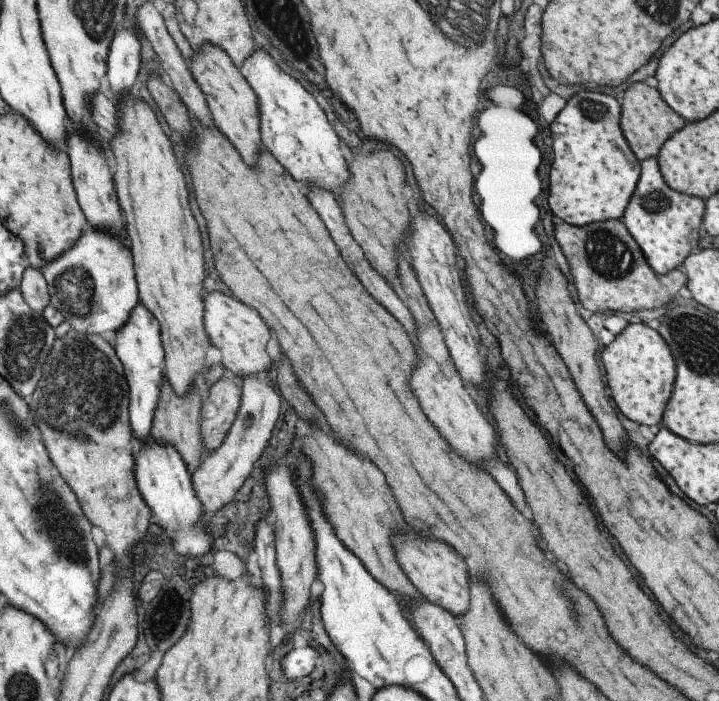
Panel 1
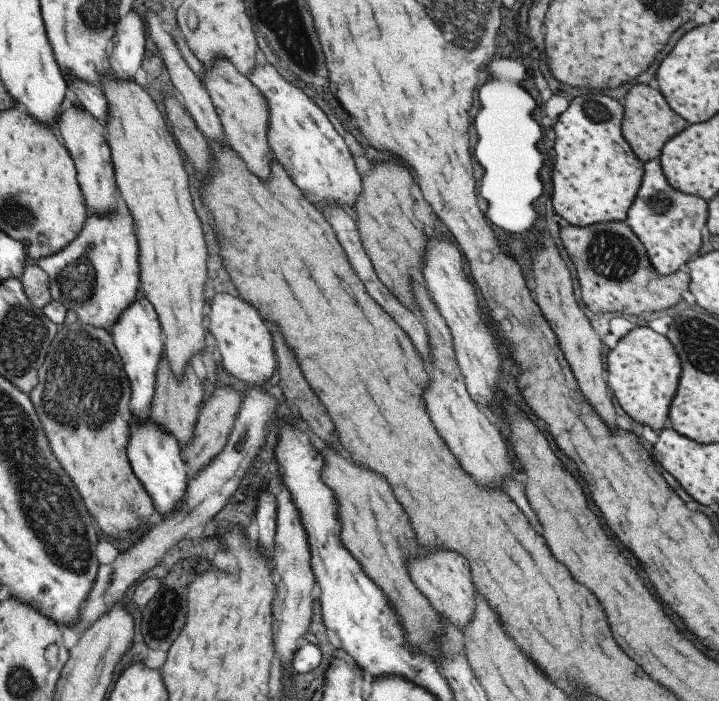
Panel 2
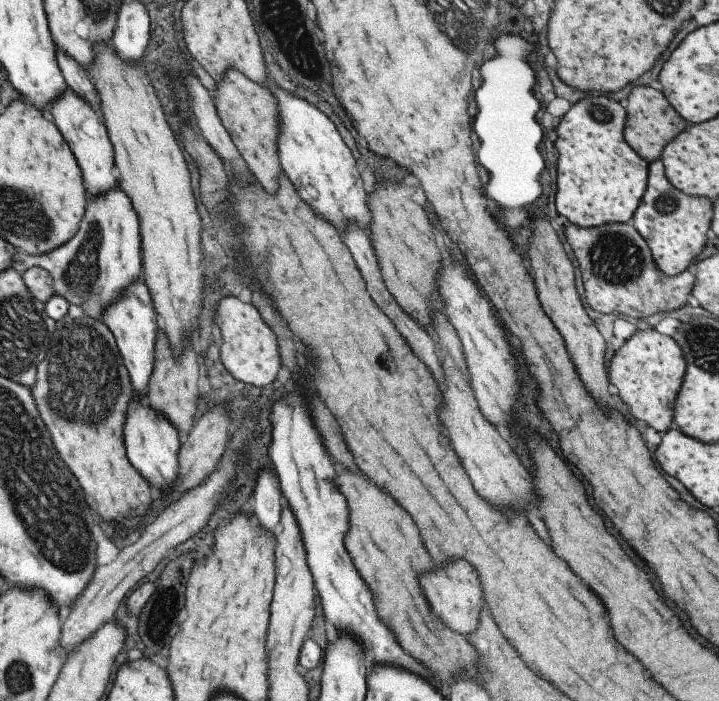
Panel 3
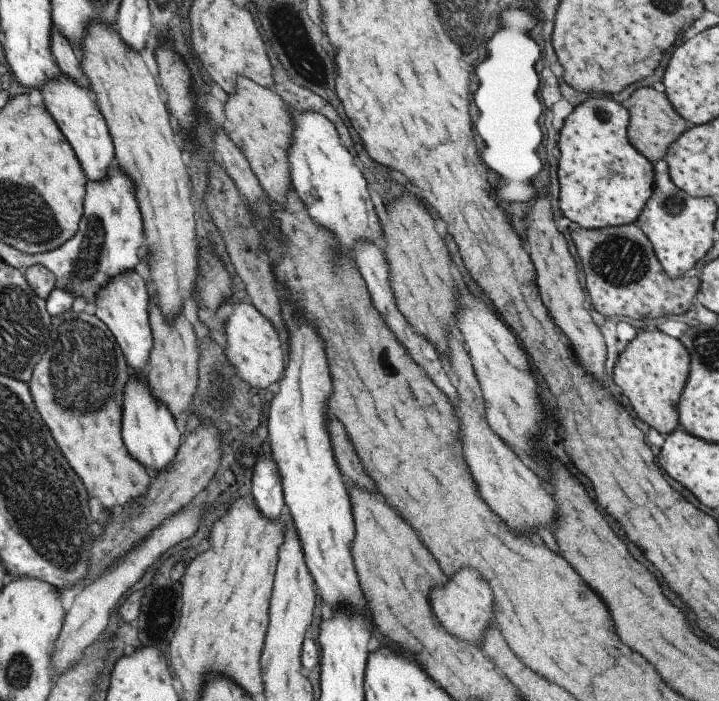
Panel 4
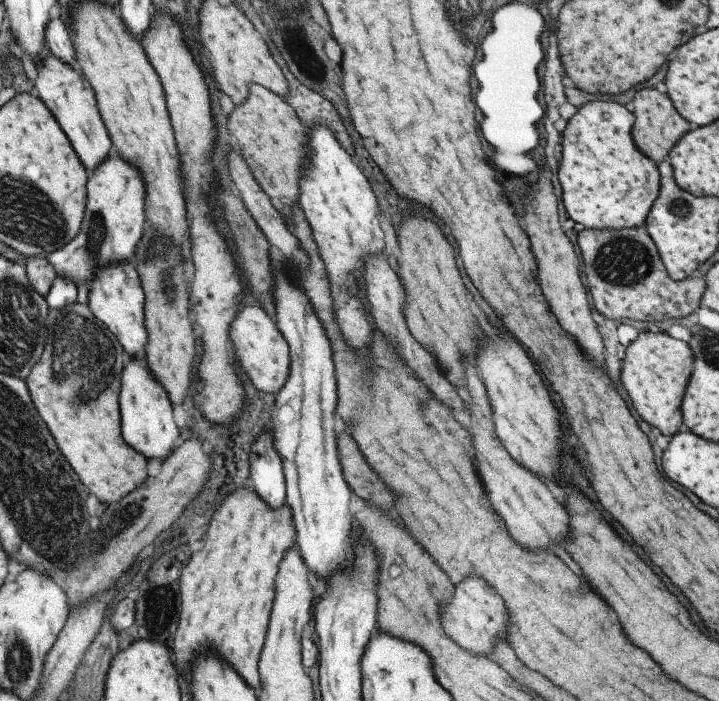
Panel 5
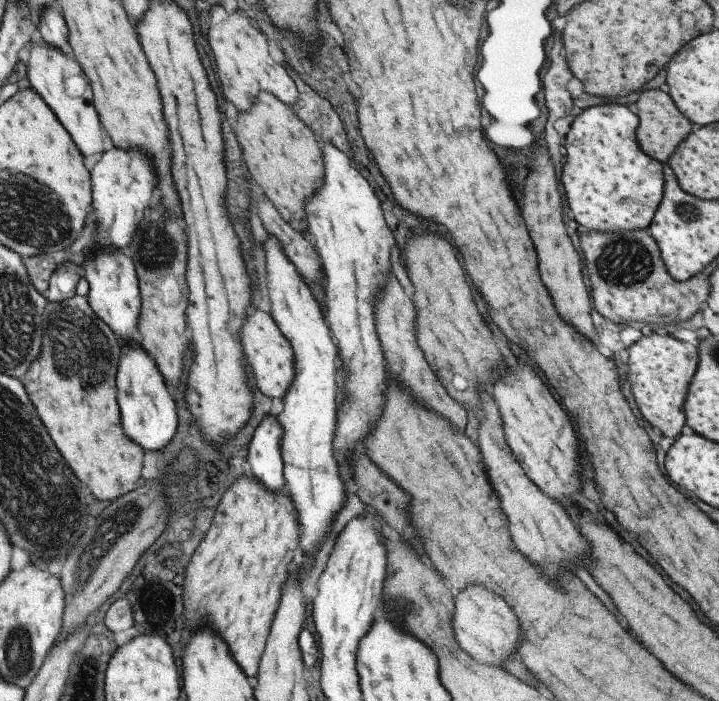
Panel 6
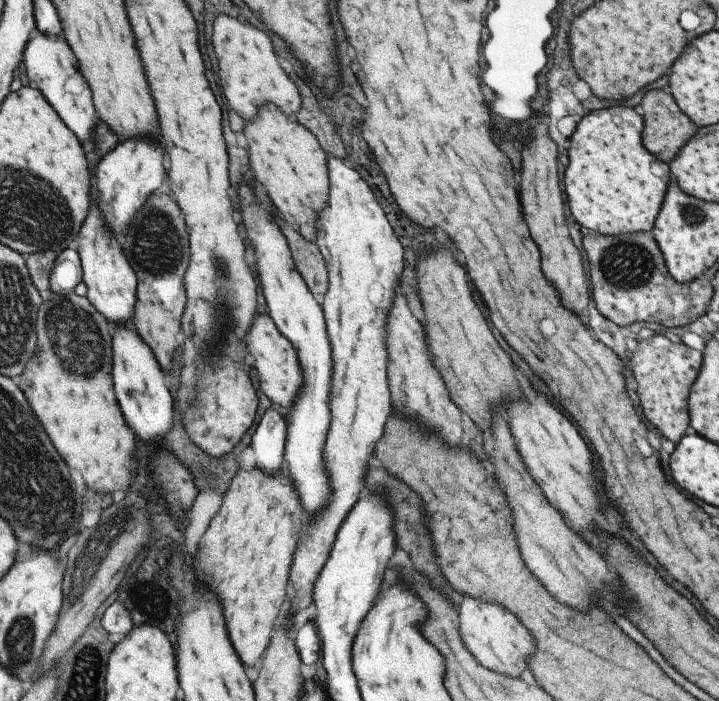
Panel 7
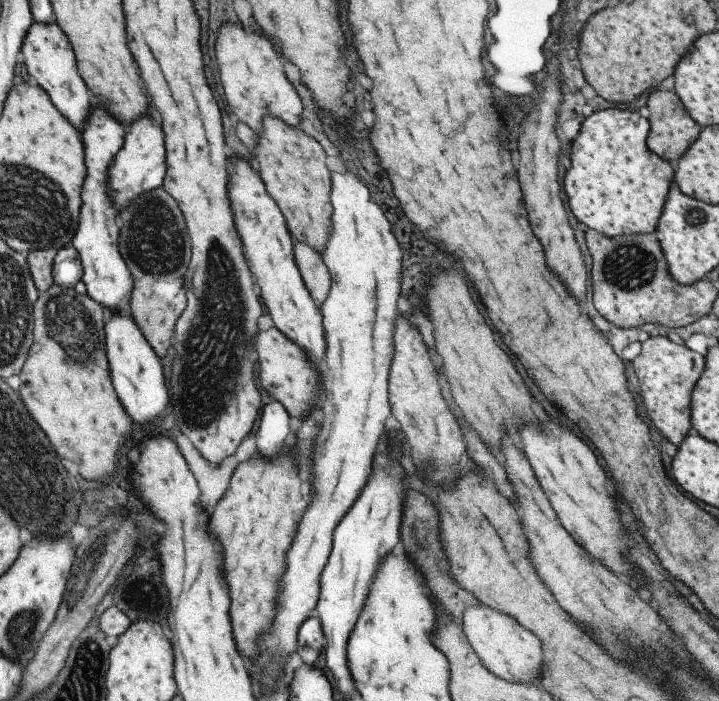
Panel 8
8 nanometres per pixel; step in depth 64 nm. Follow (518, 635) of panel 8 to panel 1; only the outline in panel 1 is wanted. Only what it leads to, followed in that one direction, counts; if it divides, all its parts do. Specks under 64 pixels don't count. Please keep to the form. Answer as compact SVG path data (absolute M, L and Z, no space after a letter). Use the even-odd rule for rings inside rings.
M401 534L393 538L395 556L399 562L399 568L405 572L409 582L417 589L417 592L431 604L439 605L444 611L452 614L459 620L468 609L470 594L468 589L467 564L465 560L449 546L433 540L417 540L417 536Z

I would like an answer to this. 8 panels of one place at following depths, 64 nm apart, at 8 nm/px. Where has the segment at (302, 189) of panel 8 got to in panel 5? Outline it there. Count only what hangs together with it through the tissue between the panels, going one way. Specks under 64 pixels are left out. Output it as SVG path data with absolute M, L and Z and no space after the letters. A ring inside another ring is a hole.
M251 85L248 97L228 116L229 134L238 142L240 156L248 166L259 188L269 196L272 207L287 222L297 202L298 180L308 146L308 130L293 109L275 93L259 85Z

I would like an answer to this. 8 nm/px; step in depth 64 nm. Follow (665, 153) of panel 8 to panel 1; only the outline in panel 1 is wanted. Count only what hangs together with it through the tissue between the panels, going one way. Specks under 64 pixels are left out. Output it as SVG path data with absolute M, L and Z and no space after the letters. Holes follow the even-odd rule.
M645 83L630 84L622 94L620 102L620 130L638 161L657 158L662 144L675 132L681 130L685 122L664 103L657 89Z

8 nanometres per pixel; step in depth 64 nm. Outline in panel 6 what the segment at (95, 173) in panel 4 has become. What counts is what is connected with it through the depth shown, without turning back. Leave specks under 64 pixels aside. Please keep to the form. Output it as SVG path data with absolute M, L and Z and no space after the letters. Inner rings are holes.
M30 44L29 58L26 66L26 76L30 88L33 89L43 102L51 109L63 128L69 133L70 140L75 143L83 157L89 154L103 152L103 132L99 117L91 106L91 88L79 70L77 62L57 50L54 46L44 44Z

